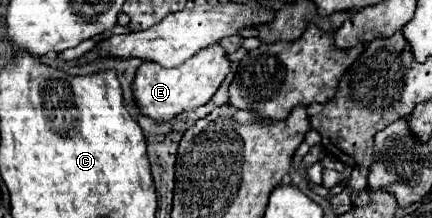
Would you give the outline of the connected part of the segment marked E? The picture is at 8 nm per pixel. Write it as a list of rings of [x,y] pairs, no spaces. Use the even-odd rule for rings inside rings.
[[[213,43],[211,47],[205,47],[199,53],[195,53],[189,61],[171,69],[155,61],[143,61],[133,81],[133,95],[143,115],[153,117],[155,121],[169,121],[171,117],[183,111],[191,111],[199,105],[205,105],[219,89],[221,81],[227,77],[229,71],[231,71],[229,55],[219,43]]]

